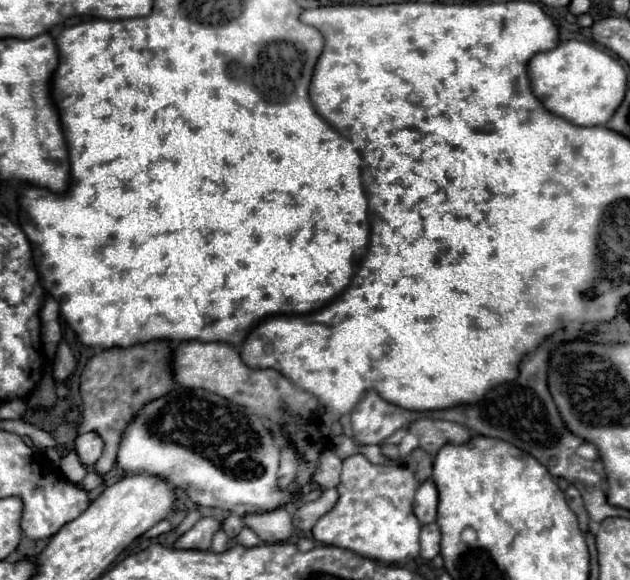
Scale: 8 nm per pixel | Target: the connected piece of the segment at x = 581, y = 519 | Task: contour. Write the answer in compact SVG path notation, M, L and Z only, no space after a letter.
M570 485L566 491L566 501L568 501L568 505L570 505L570 509L576 513L576 517L578 517L578 523L580 523L580 531L582 533L586 533L588 531L588 513L586 513L586 509L584 509L584 503L582 503L582 497L580 497L580 491L574 487L574 485Z

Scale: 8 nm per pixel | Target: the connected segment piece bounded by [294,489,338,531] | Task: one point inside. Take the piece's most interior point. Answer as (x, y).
(305, 517)

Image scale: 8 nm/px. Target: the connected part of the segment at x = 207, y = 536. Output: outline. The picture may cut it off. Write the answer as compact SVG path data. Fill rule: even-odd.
M202 517L192 529L188 529L184 535L180 535L174 541L176 549L198 549L208 551L214 533L220 529L220 523L214 517Z

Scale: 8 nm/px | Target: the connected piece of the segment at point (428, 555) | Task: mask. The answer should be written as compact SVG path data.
M436 523L424 525L420 531L420 557L430 561L440 553L440 529Z

